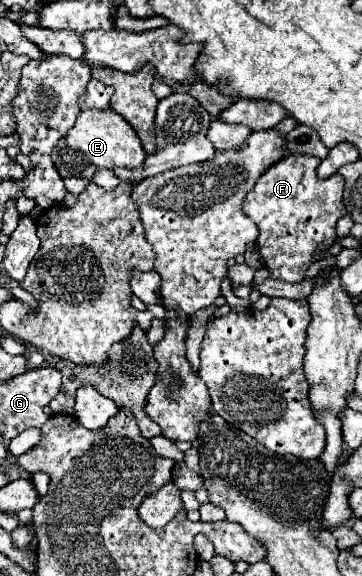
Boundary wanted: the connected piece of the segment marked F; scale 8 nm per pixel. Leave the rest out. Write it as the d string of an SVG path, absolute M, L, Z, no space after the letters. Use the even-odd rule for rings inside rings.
M286 155L276 165L270 165L266 173L260 175L252 191L244 199L244 213L258 225L258 251L262 257L264 267L270 271L272 279L288 281L288 283L300 283L306 277L308 267L316 261L316 253L328 251L336 241L336 223L344 215L344 203L342 203L342 191L344 191L344 179L336 173L328 179L318 179L316 167L320 161L310 155Z

